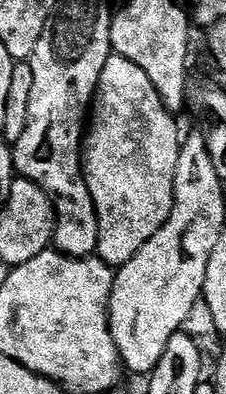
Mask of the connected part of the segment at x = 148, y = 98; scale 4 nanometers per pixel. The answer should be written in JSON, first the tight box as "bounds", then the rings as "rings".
{"bounds":[81,53,177,268],"rings":[[[117,53],[108,55],[98,67],[97,81],[93,86],[89,121],[81,139],[81,165],[91,197],[93,226],[97,231],[93,238],[94,253],[108,266],[118,268],[155,235],[171,211],[177,141],[172,111],[165,108],[145,72]]]}

